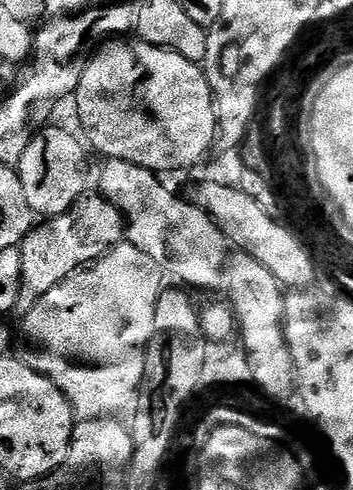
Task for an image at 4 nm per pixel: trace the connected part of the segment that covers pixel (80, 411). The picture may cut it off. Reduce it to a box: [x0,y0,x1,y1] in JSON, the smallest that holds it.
[21,242,164,420]

